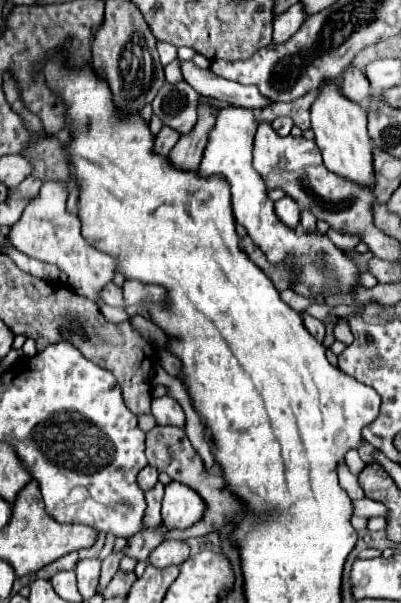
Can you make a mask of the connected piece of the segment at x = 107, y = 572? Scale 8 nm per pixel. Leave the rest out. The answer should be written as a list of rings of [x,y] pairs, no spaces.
[[[126,547],[120,553],[110,553],[104,561],[102,561],[102,575],[100,575],[100,587],[106,587],[110,583],[110,579],[114,577],[114,573],[118,571],[118,565],[122,561],[122,557],[126,555]]]

